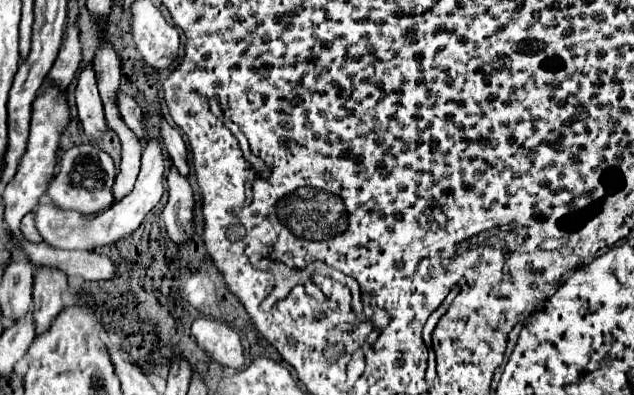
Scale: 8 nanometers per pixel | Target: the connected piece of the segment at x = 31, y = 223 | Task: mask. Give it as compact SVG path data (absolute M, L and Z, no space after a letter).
M27 213L25 217L23 217L23 221L21 221L21 233L23 233L23 237L25 239L29 239L29 241L43 241L43 237L37 233L37 229L35 229L35 215L33 213Z

